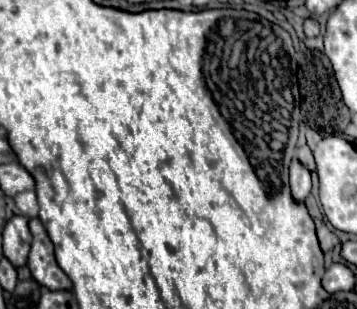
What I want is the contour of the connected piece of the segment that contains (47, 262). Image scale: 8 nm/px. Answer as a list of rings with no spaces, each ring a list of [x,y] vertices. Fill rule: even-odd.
[[[30,218],[28,224],[30,224],[30,232],[34,236],[32,250],[28,256],[30,274],[36,278],[36,282],[40,286],[44,286],[48,290],[70,290],[72,292],[72,282],[56,262],[54,250],[52,250],[52,240],[48,238],[42,222],[38,218]]]

